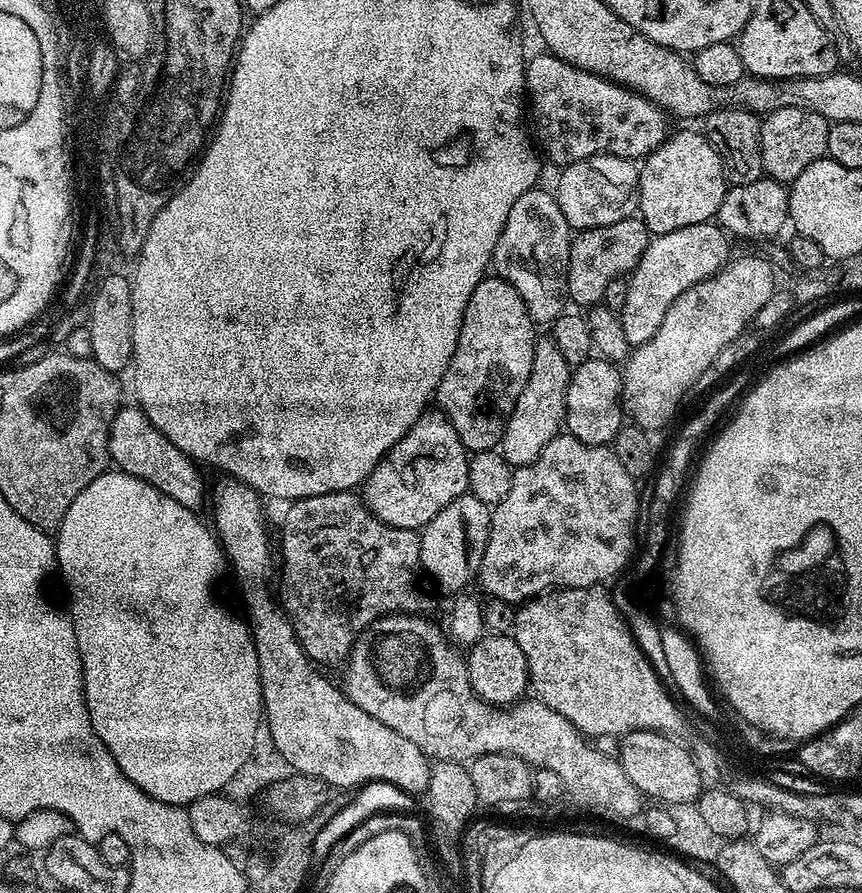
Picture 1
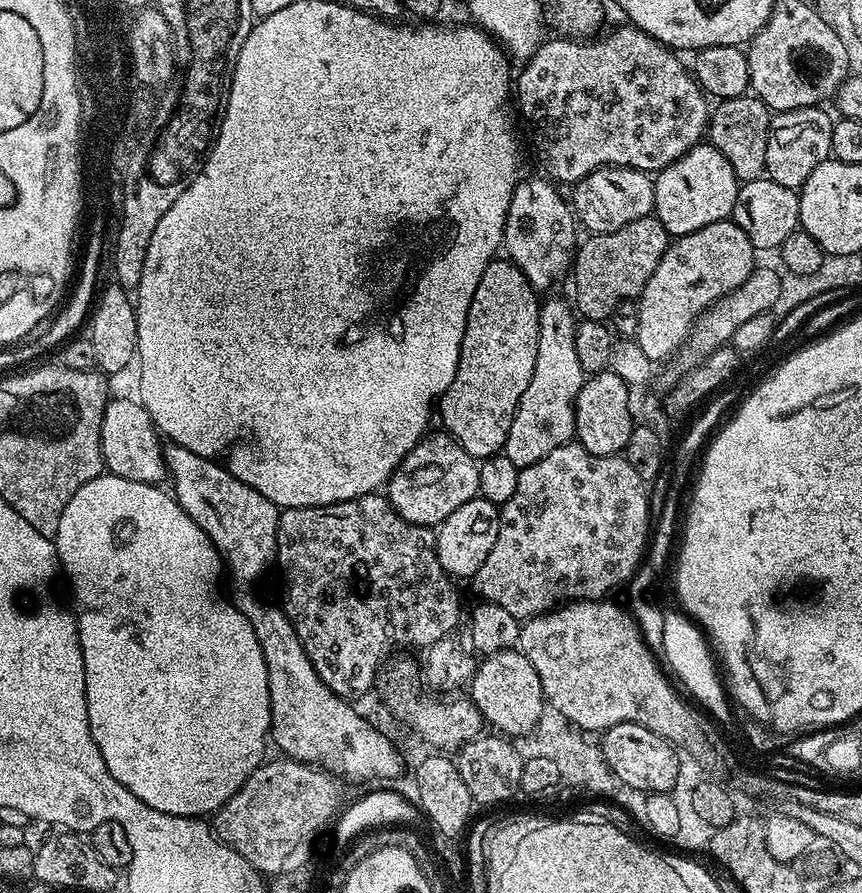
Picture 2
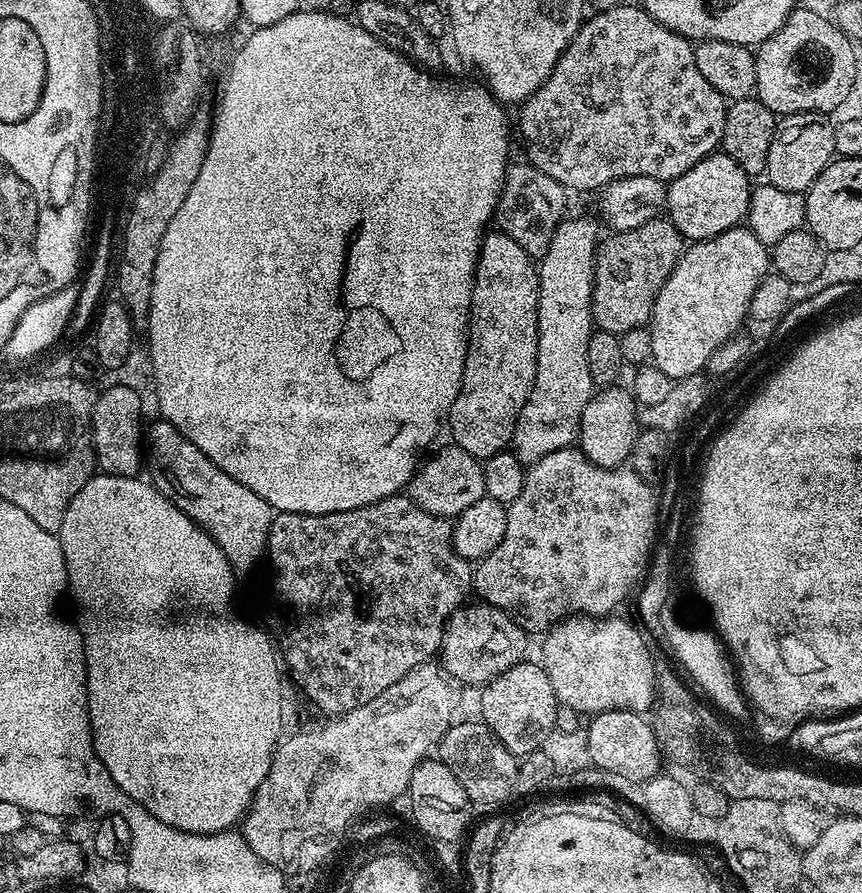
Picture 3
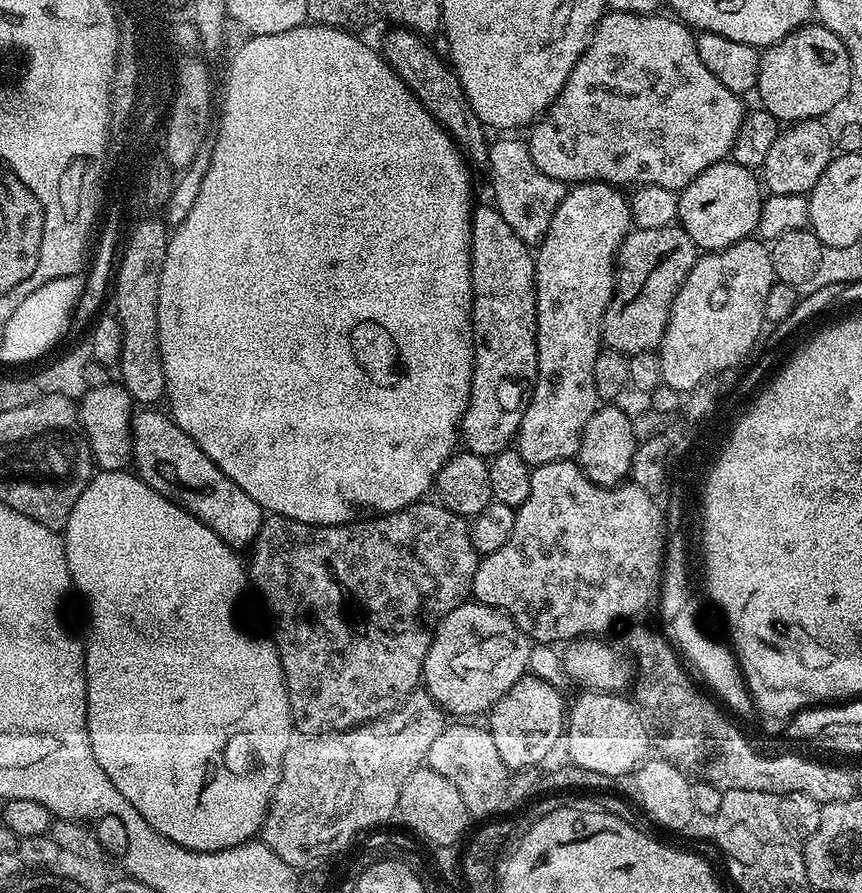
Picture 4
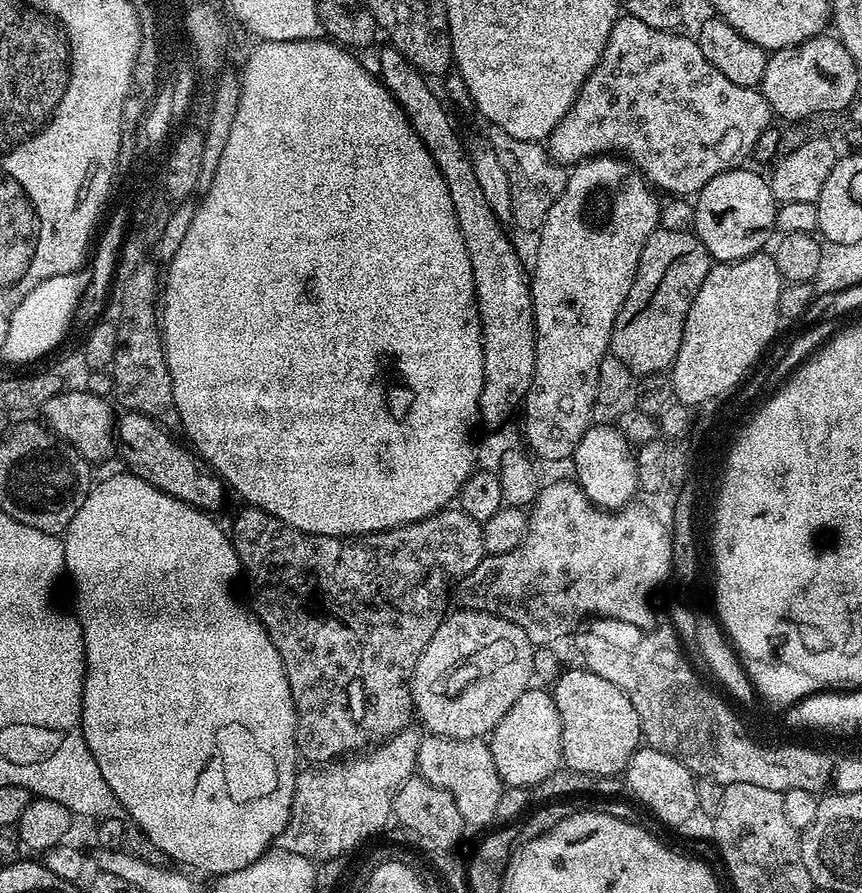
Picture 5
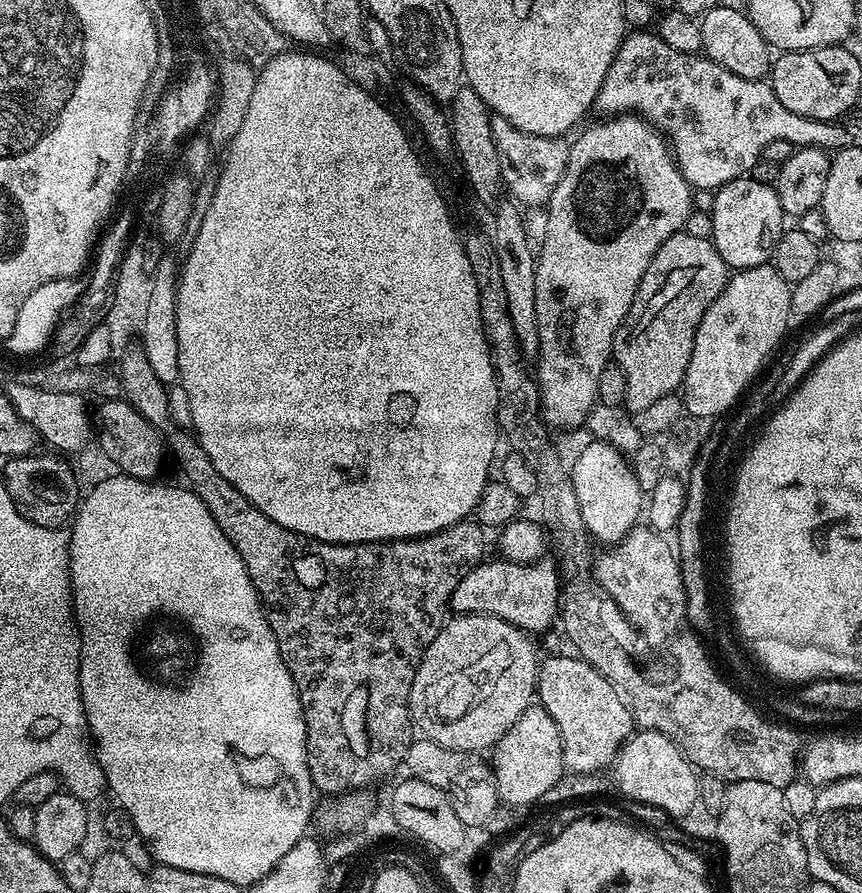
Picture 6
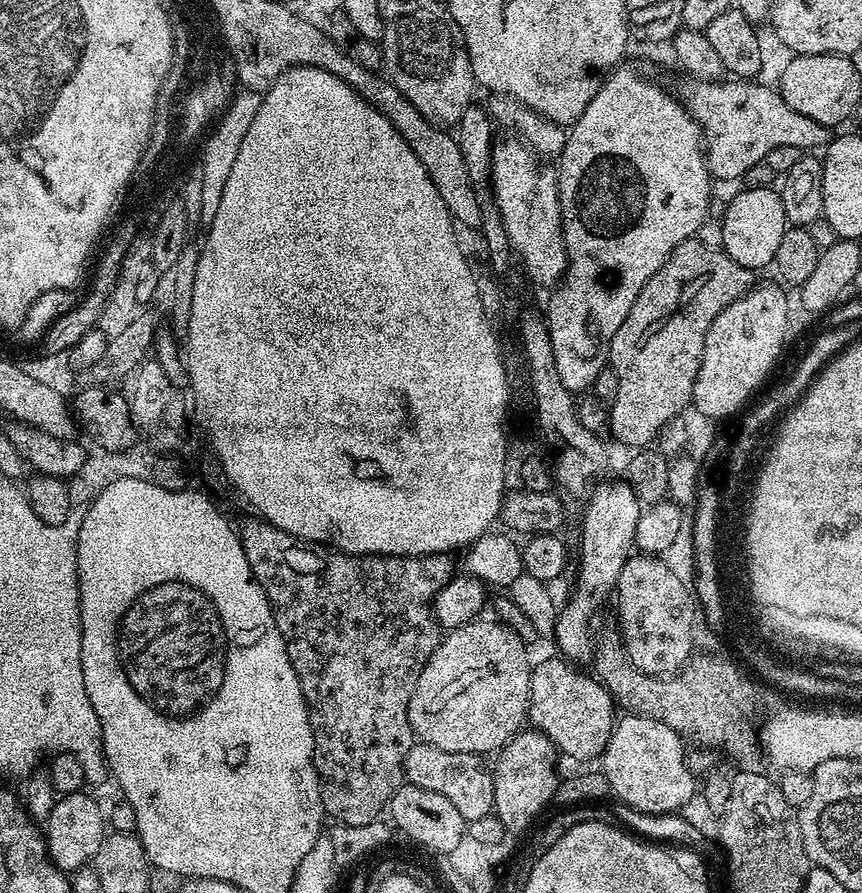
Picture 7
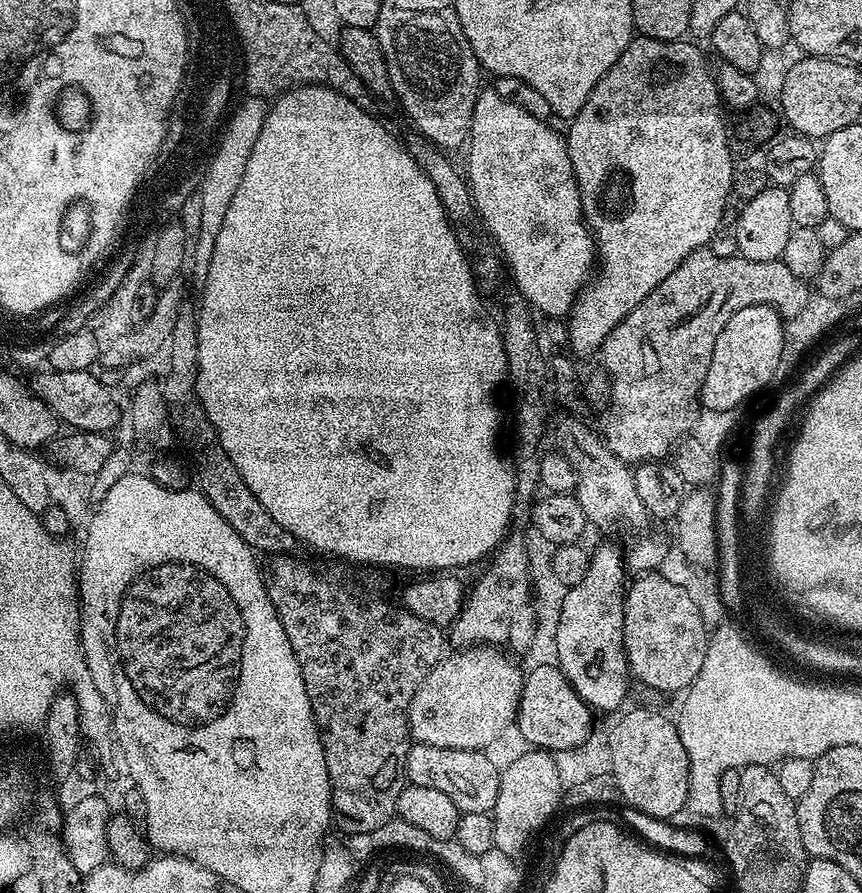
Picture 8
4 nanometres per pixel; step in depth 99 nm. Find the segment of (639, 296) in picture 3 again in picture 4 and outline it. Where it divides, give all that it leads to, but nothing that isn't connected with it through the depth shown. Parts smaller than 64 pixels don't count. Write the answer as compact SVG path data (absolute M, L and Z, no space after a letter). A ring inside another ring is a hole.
M682 227L636 228L629 232L616 251L616 289L606 306L603 343L629 357L659 349L674 298L697 259L697 246Z

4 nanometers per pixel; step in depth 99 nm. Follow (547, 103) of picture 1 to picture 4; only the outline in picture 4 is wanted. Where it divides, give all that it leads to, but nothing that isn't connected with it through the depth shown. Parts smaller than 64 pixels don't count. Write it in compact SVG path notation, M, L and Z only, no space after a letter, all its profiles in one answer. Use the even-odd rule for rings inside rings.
M609 11L600 17L566 86L529 129L526 143L538 170L565 184L653 184L679 193L702 170L729 159L734 138L746 115L746 107L740 101L743 99L726 90L702 66L693 29L671 15L660 15Z

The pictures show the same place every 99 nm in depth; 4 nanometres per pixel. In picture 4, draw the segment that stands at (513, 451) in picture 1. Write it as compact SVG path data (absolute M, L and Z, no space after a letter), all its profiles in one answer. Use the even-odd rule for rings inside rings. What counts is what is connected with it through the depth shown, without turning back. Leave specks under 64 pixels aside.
M577 183L565 191L548 232L534 252L536 261L536 357L538 370L532 397L522 414L514 447L530 465L573 459L579 453L586 422L596 413L594 362L602 351L606 306L616 289L616 251L633 231L632 205L615 184Z

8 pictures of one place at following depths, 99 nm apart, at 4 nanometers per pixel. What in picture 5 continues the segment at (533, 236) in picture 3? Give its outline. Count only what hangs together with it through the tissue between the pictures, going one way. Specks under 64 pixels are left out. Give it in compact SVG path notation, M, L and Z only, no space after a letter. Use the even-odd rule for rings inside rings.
M489 127L486 135L494 154L498 154L498 162L502 162L502 170L506 170L506 178L510 181L511 223L517 224L524 232L535 233L544 224L546 214L550 214L550 206L554 206L566 186L568 172L565 165L553 161L543 143L510 138L506 130L494 127Z

